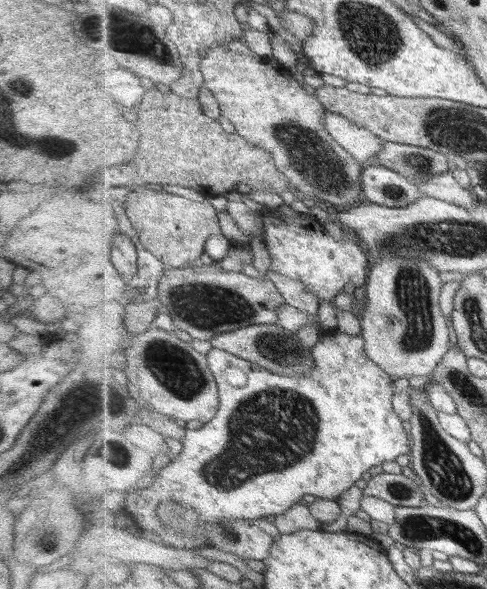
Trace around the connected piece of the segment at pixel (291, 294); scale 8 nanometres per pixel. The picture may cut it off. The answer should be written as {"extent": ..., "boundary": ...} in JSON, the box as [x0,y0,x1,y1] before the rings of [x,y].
{"extent":[267,269,321,317],"boundary":[[[274,269],[268,271],[267,277],[278,286],[280,293],[283,294],[288,305],[292,305],[310,316],[316,317],[318,315],[321,300],[314,291],[307,289],[302,281],[286,277],[286,275],[282,275],[282,273],[274,271]]]}

